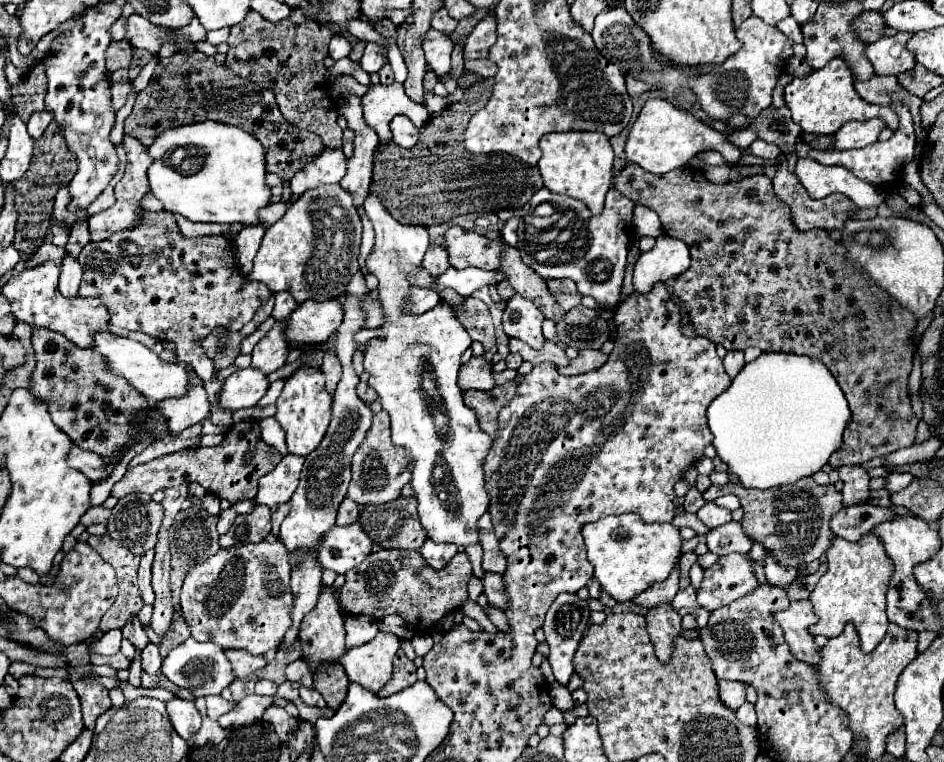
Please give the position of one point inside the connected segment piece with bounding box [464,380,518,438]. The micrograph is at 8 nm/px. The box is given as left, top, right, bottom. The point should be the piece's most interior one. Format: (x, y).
(487, 404)

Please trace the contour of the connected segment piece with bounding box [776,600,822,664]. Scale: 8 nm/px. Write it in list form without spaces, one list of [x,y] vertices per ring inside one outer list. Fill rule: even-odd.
[[[808,600],[790,602],[788,610],[776,612],[776,620],[780,620],[786,642],[796,658],[802,658],[804,662],[810,662],[810,664],[820,662],[820,656],[816,654],[820,654],[822,648],[814,644],[814,636],[808,630],[816,622],[812,604]]]

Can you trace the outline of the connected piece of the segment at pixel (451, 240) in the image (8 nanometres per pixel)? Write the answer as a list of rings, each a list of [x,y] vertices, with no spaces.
[[[452,226],[446,232],[446,248],[450,252],[450,264],[454,268],[480,268],[480,270],[500,270],[500,252],[504,248],[502,236],[488,240],[472,230]]]

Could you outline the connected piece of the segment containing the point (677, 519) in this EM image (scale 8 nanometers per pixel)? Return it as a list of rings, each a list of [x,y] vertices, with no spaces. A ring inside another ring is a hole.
[[[690,512],[676,514],[676,516],[674,516],[674,520],[672,520],[672,524],[676,524],[678,528],[688,526],[688,528],[692,528],[698,536],[704,536],[704,534],[708,534],[708,532],[710,532],[710,528],[708,528],[706,524],[702,524],[702,522],[696,518],[696,514],[690,514]]]

